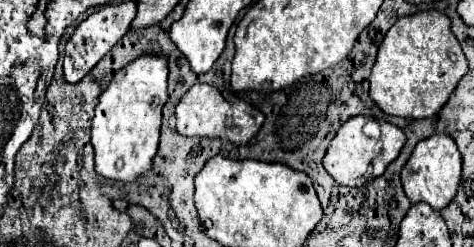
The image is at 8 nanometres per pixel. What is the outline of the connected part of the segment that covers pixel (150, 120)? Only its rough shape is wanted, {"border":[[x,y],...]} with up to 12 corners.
{"border":[[142,55],[100,95],[100,177],[152,171],[168,99],[166,59]]}

